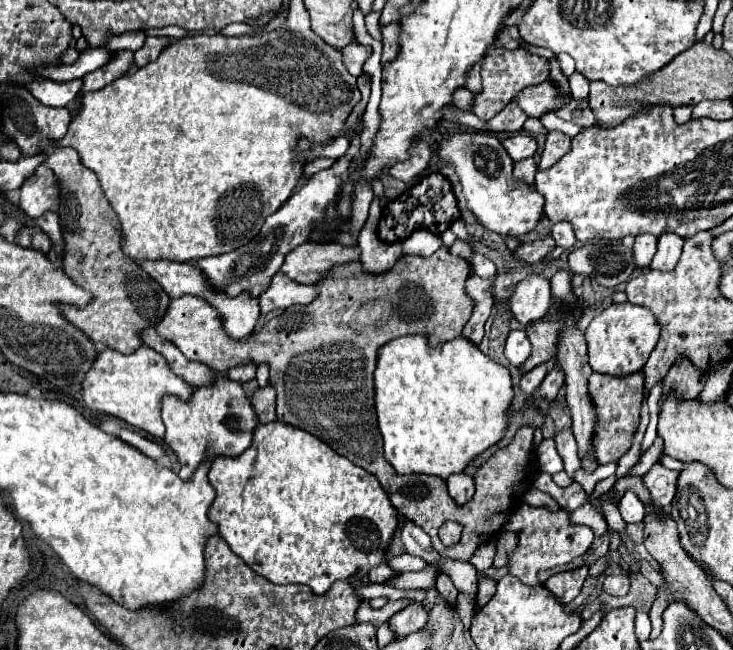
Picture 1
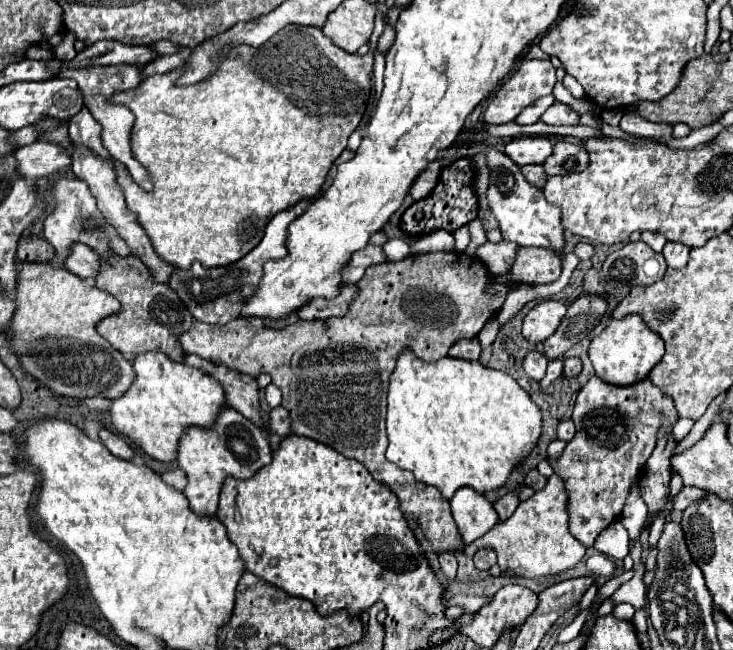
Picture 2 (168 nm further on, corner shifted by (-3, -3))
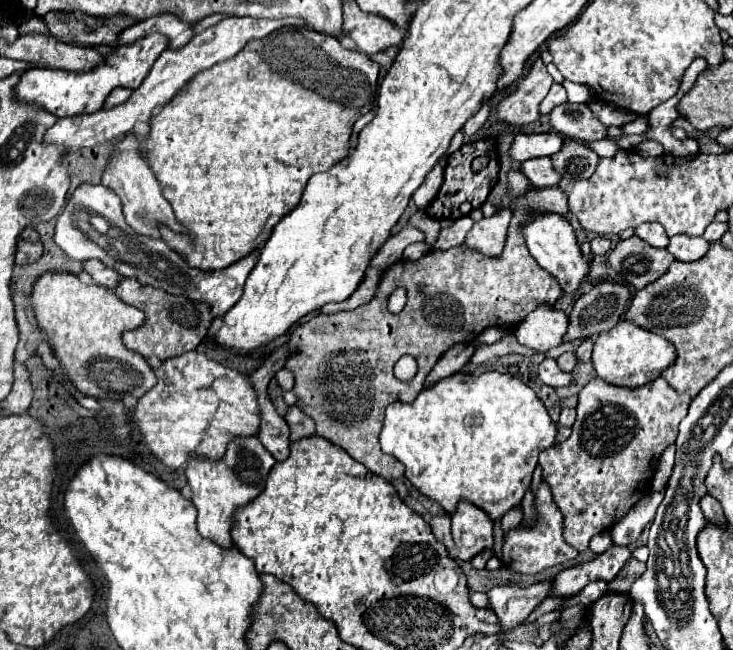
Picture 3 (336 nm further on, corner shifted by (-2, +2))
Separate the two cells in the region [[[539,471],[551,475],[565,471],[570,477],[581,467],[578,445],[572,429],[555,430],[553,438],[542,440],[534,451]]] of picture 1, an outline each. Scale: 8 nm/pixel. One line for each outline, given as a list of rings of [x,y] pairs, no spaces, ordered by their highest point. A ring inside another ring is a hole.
[[[572,429],[555,430],[554,443],[556,443],[556,451],[562,458],[564,471],[568,476],[574,477],[575,473],[581,467],[581,461],[578,453],[578,445],[573,436]]]
[[[546,438],[542,440],[540,446],[534,451],[537,458],[537,465],[539,471],[551,475],[564,471],[564,464],[562,458],[556,451],[556,443],[553,438]]]

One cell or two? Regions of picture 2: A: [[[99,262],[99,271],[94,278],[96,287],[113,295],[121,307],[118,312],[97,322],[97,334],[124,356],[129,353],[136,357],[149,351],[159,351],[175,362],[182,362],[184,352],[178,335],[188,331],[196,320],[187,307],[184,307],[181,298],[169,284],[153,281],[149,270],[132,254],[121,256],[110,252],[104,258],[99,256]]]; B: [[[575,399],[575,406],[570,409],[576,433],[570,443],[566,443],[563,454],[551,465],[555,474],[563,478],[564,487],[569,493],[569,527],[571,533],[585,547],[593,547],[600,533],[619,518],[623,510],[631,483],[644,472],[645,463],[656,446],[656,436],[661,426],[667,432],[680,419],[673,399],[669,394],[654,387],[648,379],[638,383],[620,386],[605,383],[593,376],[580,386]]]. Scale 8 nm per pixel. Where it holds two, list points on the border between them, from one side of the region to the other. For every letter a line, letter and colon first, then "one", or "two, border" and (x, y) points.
A: one
B: one

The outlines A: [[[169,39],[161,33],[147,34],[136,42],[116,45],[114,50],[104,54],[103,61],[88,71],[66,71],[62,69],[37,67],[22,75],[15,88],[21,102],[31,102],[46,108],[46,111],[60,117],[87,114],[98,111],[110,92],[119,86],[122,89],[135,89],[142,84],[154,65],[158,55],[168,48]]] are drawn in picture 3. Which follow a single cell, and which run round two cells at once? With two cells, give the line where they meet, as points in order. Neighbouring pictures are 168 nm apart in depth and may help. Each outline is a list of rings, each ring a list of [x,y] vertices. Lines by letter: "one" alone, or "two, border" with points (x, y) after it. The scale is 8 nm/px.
A: one

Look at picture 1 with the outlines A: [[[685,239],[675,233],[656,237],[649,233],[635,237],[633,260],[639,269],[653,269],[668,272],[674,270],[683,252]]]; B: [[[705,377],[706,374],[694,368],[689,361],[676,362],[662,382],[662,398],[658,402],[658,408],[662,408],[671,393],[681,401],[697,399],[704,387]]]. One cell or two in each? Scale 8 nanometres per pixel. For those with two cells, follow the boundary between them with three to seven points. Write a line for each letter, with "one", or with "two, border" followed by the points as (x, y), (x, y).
A: two, border (658, 237), (656, 251), (648, 267)
B: one

